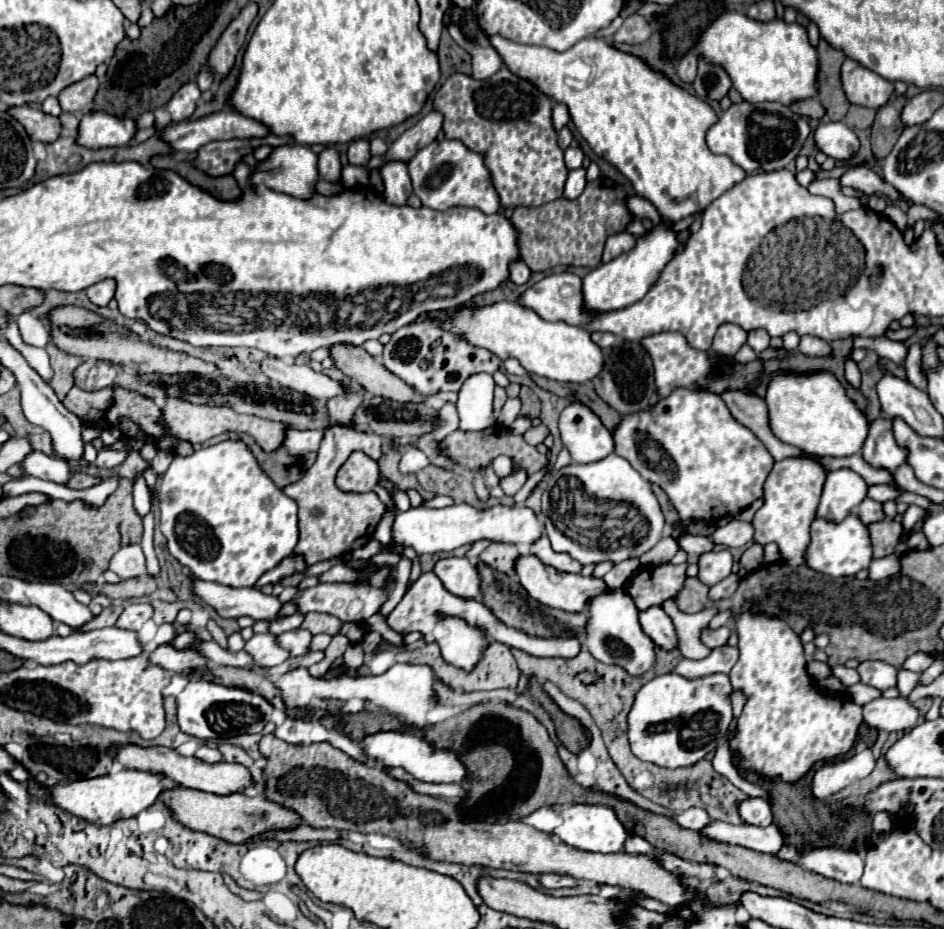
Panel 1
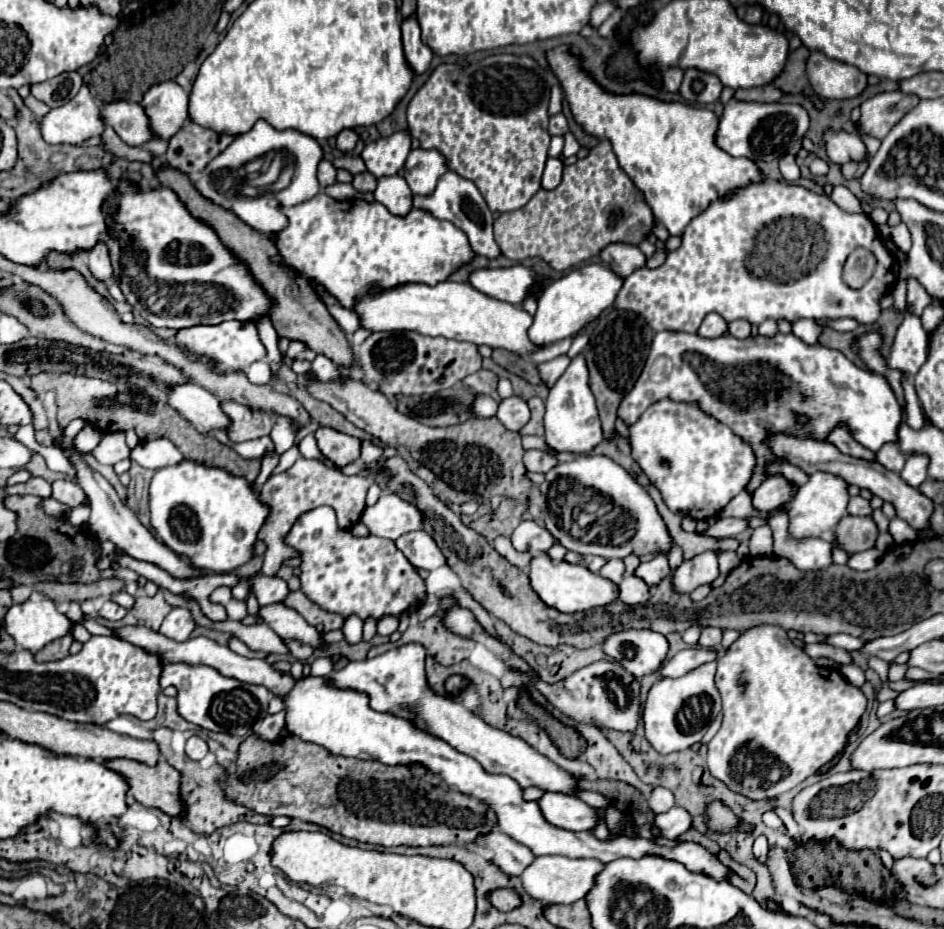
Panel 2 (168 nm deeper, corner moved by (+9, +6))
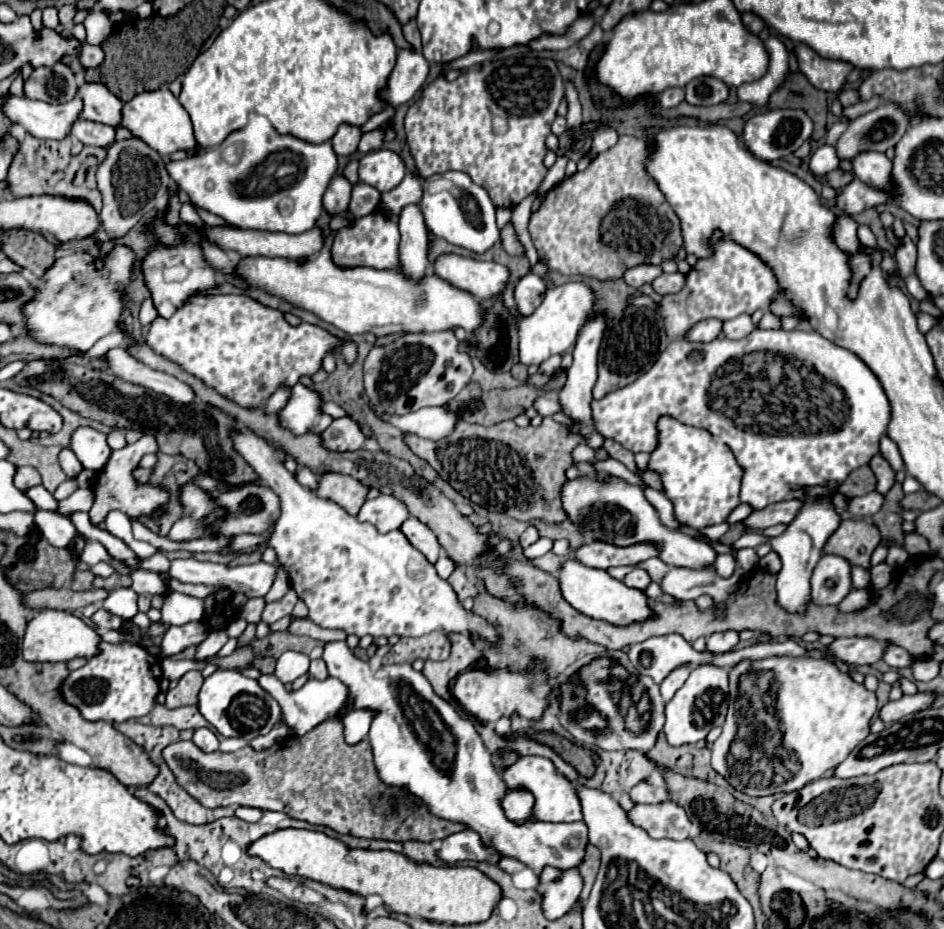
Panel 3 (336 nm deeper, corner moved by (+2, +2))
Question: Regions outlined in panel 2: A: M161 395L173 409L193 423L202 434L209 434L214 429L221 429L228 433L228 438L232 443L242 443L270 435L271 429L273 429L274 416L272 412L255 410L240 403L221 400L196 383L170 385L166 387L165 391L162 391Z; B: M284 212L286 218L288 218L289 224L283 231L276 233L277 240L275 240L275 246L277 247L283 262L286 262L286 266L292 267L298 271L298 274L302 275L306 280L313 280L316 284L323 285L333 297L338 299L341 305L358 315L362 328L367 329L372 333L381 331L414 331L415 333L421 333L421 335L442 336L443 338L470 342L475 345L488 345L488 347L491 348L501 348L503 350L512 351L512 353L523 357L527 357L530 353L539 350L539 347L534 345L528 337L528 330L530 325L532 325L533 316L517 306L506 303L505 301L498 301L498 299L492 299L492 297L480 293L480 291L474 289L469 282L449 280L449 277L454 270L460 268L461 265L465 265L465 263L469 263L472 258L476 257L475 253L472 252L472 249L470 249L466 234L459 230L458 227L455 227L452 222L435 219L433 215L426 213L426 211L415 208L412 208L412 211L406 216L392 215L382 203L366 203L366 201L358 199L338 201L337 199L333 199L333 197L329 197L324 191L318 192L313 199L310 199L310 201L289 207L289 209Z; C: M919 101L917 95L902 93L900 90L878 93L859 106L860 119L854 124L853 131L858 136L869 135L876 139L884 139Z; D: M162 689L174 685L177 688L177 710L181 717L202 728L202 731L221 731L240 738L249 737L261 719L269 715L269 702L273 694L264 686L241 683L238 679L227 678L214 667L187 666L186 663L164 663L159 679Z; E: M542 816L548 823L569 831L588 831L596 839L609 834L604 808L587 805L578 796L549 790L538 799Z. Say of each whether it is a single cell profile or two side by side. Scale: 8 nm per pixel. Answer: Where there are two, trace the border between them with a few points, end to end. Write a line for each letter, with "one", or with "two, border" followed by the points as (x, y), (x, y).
A: two, border (220, 399), (220, 406), (230, 420), (228, 431)
B: two, border (448, 280), (431, 285), (412, 281), (386, 287), (373, 285), (353, 301), (351, 309)
C: one
D: one
E: two, border (596, 808), (596, 824), (588, 831)

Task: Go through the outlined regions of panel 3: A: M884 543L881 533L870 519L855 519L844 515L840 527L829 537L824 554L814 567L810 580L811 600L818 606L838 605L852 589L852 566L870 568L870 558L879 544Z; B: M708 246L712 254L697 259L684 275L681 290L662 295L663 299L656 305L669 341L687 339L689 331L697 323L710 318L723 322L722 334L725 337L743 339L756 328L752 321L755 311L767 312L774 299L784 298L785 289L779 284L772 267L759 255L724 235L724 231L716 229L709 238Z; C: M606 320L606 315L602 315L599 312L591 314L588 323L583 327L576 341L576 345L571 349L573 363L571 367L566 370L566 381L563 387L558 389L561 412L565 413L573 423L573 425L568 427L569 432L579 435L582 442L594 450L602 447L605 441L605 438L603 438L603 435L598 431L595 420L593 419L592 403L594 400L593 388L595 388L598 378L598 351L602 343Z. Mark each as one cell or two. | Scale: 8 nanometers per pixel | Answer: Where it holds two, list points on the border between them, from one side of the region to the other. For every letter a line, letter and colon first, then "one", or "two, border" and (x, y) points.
A: two, border (824, 553), (839, 554), (852, 565)
B: two, border (751, 316), (741, 313), (723, 322)
C: one

